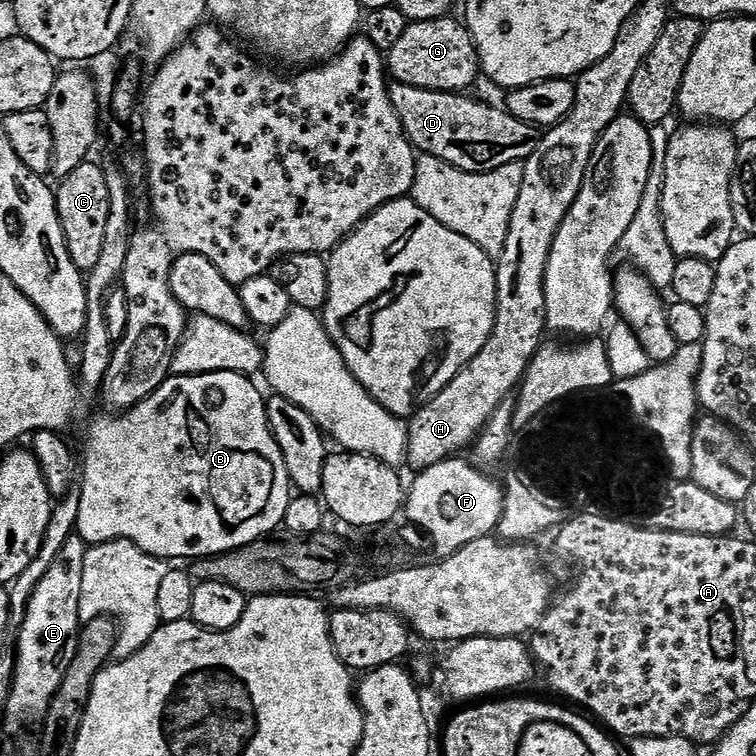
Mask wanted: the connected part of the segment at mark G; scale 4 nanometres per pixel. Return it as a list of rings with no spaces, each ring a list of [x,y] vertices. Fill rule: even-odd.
[[[452,19],[409,23],[406,34],[402,34],[394,50],[386,53],[386,68],[395,83],[435,92],[460,94],[468,90],[475,82],[476,75],[481,75],[480,59],[476,53],[476,43],[468,32],[468,25],[459,19]]]

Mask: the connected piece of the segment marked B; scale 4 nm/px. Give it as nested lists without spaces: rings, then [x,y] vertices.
[[[207,372],[201,376],[169,375],[154,394],[150,394],[138,406],[127,409],[123,414],[100,416],[88,428],[88,441],[82,452],[82,479],[79,481],[80,505],[76,532],[85,544],[105,544],[111,540],[132,540],[134,546],[146,550],[146,554],[157,556],[165,562],[188,560],[195,562],[206,556],[221,556],[235,548],[246,546],[255,540],[271,537],[272,532],[284,523],[284,515],[290,506],[294,489],[286,470],[286,462],[268,421],[268,405],[265,393],[260,393],[252,385],[249,377],[237,372]]]

